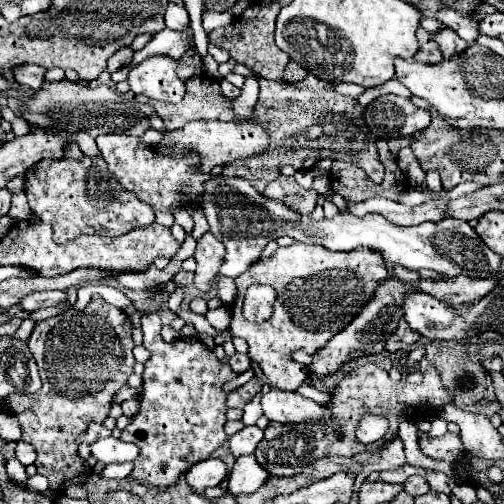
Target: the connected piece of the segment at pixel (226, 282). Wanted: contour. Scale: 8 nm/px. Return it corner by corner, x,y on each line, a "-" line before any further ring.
218,278
216,282
216,292
218,292
218,298
222,300
224,306
232,306
234,298
236,298
236,284
232,278

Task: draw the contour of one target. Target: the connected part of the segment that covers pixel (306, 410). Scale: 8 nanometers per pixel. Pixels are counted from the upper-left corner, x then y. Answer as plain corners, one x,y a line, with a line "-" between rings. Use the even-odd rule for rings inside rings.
272,388
268,394
262,396
260,406
270,422
282,422
282,424
290,422
298,424
308,420
330,422
330,412
324,406
306,400
296,392
282,392
278,388

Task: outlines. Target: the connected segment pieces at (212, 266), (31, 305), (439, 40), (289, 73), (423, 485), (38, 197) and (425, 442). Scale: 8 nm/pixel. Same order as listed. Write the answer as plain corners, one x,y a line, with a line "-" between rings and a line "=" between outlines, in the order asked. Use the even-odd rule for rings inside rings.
206,232
202,238
198,238
194,258
198,264
194,284
198,290
206,292
214,286
214,280
218,276
218,268
222,266
222,260
224,260
222,242
212,232
=
54,290
54,292
32,292
20,300
20,306
28,312
40,310
40,308
50,308
56,304
62,304
66,300
64,290
=
448,26
436,30
436,32
432,34
432,40
440,46
440,50
442,50
442,54
444,54
446,58
450,58
452,54
458,54
458,52
466,50
466,46
468,46
468,42
464,42
464,40
462,40
452,28
448,28
=
294,60
288,64
288,68
286,68
286,72
284,72
284,80
286,82
298,82
298,80
302,80
306,76
306,70
302,68
302,66
298,66
=
410,476
402,486
404,486
404,492
408,492
410,496
420,496
430,490
428,482
422,476
=
82,156
80,160
64,158
64,160
42,160
34,164
26,172
26,196
30,194
30,208
32,212
44,220
50,222
54,228
54,240
56,242
68,242
82,234
100,234
100,236
122,236
134,228
148,226
154,222
154,210
150,204
140,200
134,192
126,192
114,176
110,176
110,170
106,162
100,156
=
422,432
418,442
420,442
420,450
426,456
432,456
432,458
438,458
438,460
456,462
456,460
462,458
462,452
464,452
464,446
460,442
460,436
458,434
452,434
452,432
446,432
440,438
432,438
426,432

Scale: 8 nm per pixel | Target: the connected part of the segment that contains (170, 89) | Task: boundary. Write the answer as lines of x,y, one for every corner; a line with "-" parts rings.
166,54
146,58
140,66
128,74
128,84
134,94
142,94
154,100
180,102
184,96
184,82
176,74
178,60

